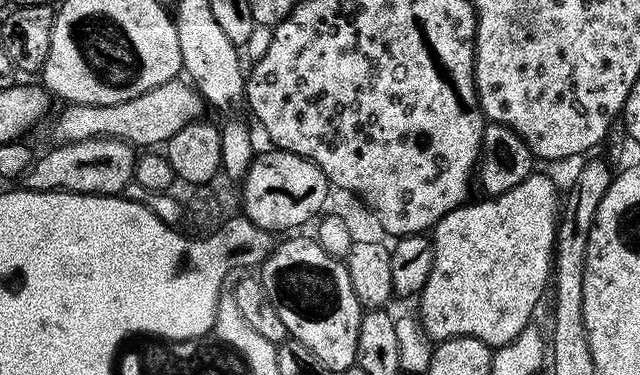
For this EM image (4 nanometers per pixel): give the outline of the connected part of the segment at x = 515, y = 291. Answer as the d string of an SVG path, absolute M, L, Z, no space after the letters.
M531 174L524 178L520 184L512 189L506 190L500 196L491 198L481 198L477 204L465 202L460 207L455 208L453 212L447 212L443 218L436 223L434 231L431 233L432 249L434 250L434 266L430 270L430 278L426 282L424 291L418 297L420 303L420 312L418 319L425 328L429 339L433 342L458 338L459 336L469 336L478 338L482 342L499 346L508 344L518 334L522 334L524 328L533 323L532 315L536 312L536 307L540 304L540 299L544 296L544 287L548 288L550 277L553 275L553 248L556 247L556 236L558 227L556 227L556 184L548 176L537 176Z

